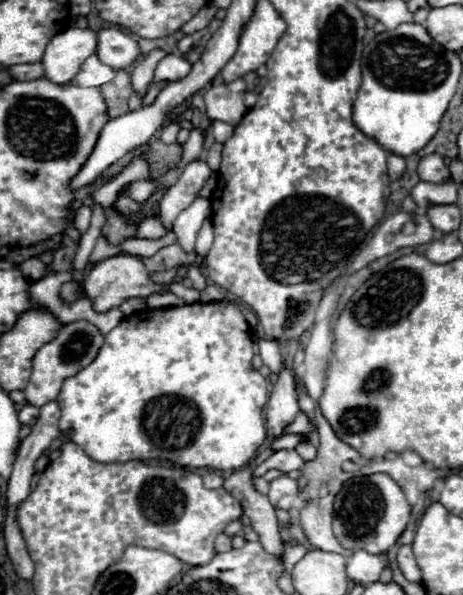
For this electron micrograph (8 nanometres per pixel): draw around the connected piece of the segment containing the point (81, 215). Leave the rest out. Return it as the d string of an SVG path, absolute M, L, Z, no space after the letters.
M90 206L76 210L76 214L74 214L74 224L76 224L76 228L78 228L80 234L84 234L84 232L88 230L88 226L90 226L90 214L92 214L92 212L90 212Z

